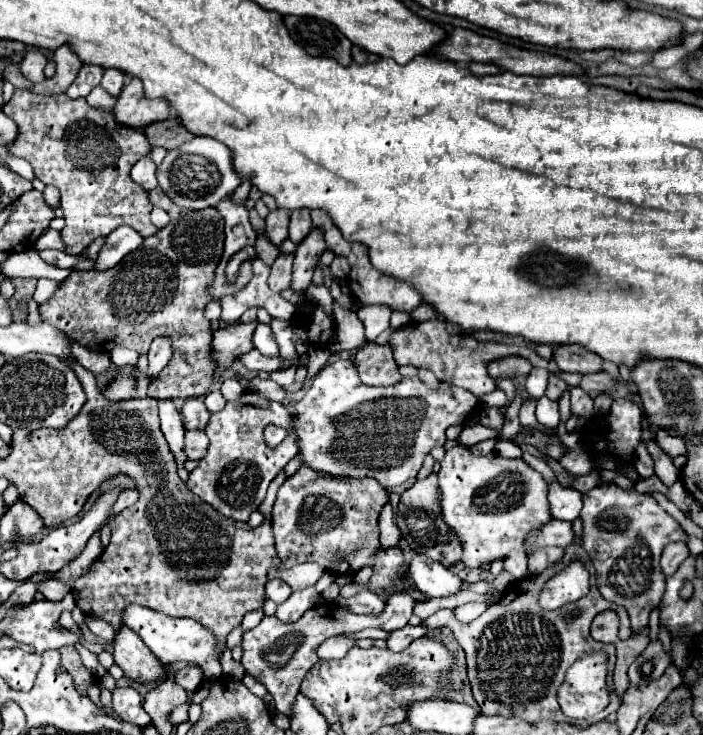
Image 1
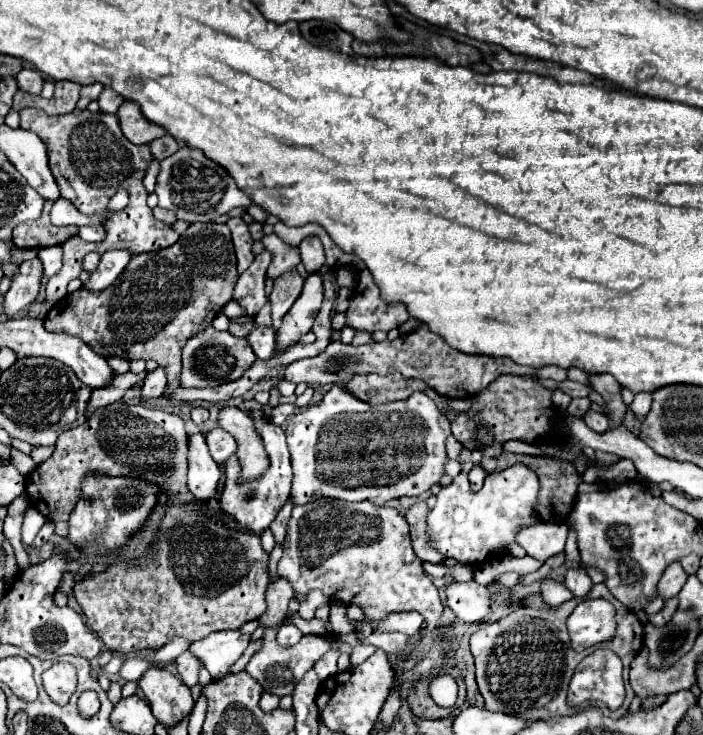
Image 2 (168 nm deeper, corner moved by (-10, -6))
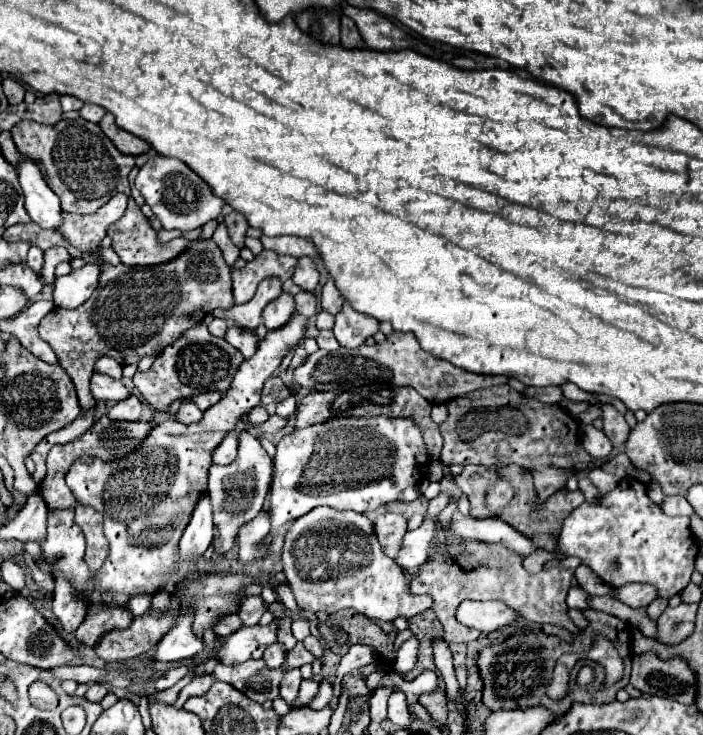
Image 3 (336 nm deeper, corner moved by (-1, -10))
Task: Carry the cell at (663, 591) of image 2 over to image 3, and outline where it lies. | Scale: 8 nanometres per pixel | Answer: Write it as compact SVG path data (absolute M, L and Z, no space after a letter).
M631 584L631 586L617 588L617 598L623 604L637 610L637 608L649 606L657 598L657 590L655 586L647 586L647 584Z

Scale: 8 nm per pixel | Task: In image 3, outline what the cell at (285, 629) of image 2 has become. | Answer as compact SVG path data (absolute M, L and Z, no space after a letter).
M273 642L271 646L267 646L265 654L263 654L263 660L267 662L269 668L279 668L285 660L285 648L281 642Z

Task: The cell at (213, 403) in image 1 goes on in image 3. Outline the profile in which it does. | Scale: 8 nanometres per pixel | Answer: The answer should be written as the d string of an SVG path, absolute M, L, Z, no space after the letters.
M241 430L239 434L239 454L235 462L227 466L211 466L209 470L209 496L213 504L213 522L219 526L219 538L215 540L217 552L227 552L233 546L233 540L239 532L239 528L255 518L255 514L263 508L265 494L269 490L273 472L273 462L269 454L263 450L259 440L251 436L247 430Z

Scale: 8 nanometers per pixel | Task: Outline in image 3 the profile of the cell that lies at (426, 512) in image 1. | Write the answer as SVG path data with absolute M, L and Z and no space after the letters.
M381 514L373 520L373 526L385 554L395 558L399 554L399 542L407 532L407 518L401 514Z

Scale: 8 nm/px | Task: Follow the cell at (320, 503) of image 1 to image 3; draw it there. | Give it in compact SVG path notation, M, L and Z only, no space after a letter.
M313 508L303 518L297 518L287 530L281 562L289 588L303 610L311 610L311 612L323 610L327 614L333 614L343 608L353 608L371 620L393 622L397 616L413 618L415 614L431 608L433 604L429 596L411 594L409 576L393 558L387 558L387 554L383 554L383 548L375 538L373 522L365 514L339 512L333 508Z

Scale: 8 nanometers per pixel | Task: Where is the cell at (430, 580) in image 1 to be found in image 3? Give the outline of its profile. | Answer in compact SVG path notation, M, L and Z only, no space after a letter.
M465 600L459 604L455 618L469 628L475 628L483 634L489 634L501 626L511 624L517 618L517 612L511 610L509 606L505 606L503 602Z

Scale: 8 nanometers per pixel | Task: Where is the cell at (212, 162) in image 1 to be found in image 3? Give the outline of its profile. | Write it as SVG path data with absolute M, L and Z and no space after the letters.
M157 156L149 160L137 174L135 178L135 188L143 194L145 202L151 206L153 214L161 220L163 228L167 230L195 230L201 228L205 222L217 218L221 214L221 208L225 206L223 198L217 198L207 182L199 178L185 162L177 158L167 158L167 156Z

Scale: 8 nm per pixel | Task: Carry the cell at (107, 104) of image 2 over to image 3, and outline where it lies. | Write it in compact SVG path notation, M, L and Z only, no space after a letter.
M85 104L81 110L79 110L79 116L89 120L89 122L99 122L103 118L105 110L101 106L95 106L95 104Z

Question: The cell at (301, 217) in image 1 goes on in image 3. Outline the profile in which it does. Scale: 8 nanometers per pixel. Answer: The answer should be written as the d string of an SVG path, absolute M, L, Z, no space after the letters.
M307 256L299 258L295 274L293 274L293 282L297 286L301 286L303 290L309 290L309 292L313 292L317 288L319 272L317 272L317 268L315 268L315 264L313 264L311 258L307 258Z

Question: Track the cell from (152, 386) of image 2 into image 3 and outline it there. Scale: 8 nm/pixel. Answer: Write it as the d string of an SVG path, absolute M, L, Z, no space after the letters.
M131 394L131 398L125 398L123 402L117 402L111 410L109 410L109 418L111 420L139 420L141 418L141 410L143 410L143 402L137 394Z

